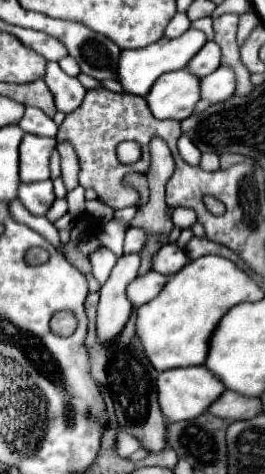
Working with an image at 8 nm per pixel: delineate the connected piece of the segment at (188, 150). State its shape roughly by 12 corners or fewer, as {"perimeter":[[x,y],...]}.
{"perimeter":[[187,135],[179,137],[181,157],[189,165],[199,165],[199,149]]}

